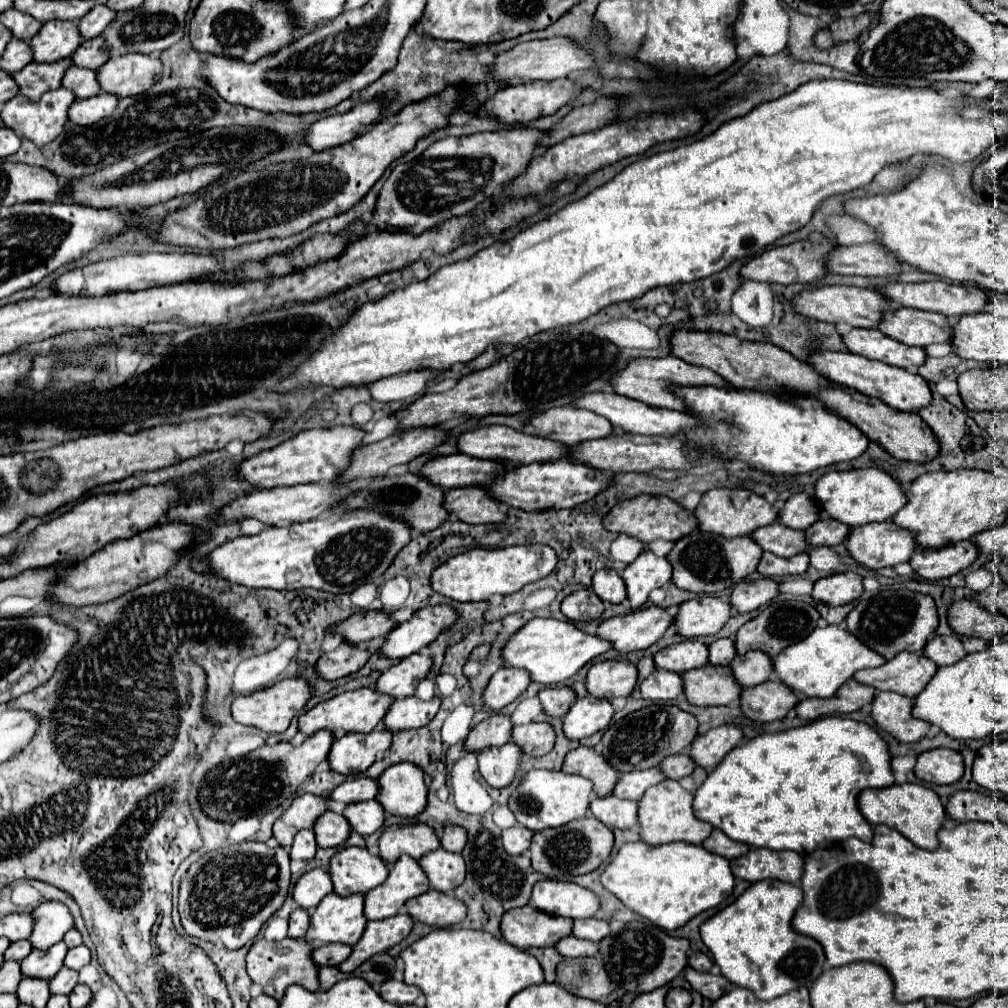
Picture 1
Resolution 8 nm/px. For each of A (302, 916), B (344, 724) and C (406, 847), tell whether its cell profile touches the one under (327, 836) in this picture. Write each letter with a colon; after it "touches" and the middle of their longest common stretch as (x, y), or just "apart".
A: apart
B: apart
C: apart

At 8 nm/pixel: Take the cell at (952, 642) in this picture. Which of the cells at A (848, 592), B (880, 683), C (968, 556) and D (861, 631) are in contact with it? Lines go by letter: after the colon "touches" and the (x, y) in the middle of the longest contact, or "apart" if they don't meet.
A: apart
B: touches (930, 659)
C: apart
D: touches (927, 642)

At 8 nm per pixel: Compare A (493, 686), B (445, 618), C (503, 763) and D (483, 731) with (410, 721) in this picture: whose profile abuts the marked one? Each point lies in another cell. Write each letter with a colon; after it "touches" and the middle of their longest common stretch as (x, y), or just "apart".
A: apart
B: apart
C: apart
D: apart

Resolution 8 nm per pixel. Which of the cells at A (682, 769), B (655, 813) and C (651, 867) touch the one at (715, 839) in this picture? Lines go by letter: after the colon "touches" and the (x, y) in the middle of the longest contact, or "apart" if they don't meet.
A: apart
B: touches (707, 836)
C: touches (714, 853)

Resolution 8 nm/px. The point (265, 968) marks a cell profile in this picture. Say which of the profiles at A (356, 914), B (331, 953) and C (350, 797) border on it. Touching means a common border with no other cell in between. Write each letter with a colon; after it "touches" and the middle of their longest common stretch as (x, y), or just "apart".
A: touches (308, 942)
B: touches (312, 959)
C: apart

